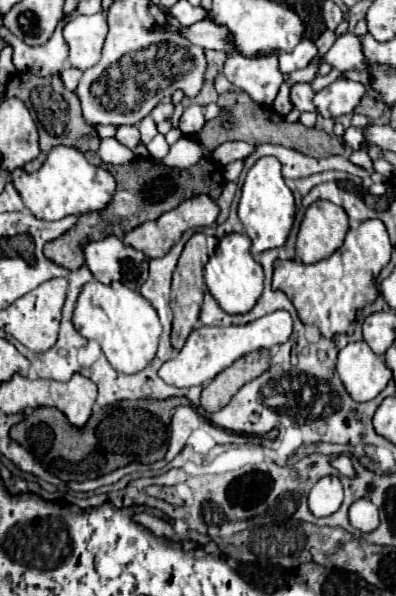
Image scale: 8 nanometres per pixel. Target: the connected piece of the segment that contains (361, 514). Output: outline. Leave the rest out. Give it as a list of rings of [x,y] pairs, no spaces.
[[[358,499],[356,503],[352,503],[350,523],[354,529],[358,529],[362,533],[370,533],[370,531],[378,529],[380,519],[378,519],[376,505],[372,505],[372,501],[368,501],[368,499]]]

